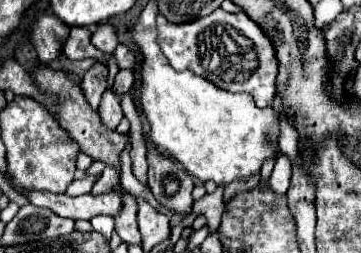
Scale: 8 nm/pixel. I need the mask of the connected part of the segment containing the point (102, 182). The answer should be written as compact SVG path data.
M106 167L106 169L102 171L100 179L94 183L91 194L102 195L102 193L107 193L114 185L118 185L118 183L120 183L120 177L116 175L116 169Z

